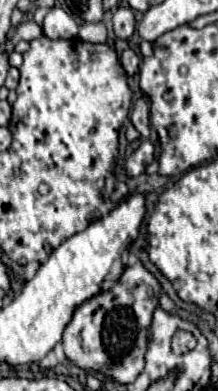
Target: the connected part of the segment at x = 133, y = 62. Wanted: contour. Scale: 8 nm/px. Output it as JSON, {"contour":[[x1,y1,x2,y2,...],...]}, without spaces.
{"contour":[[131,48,121,54,121,66,127,76,135,76,139,72,139,62,141,62,141,56]]}

